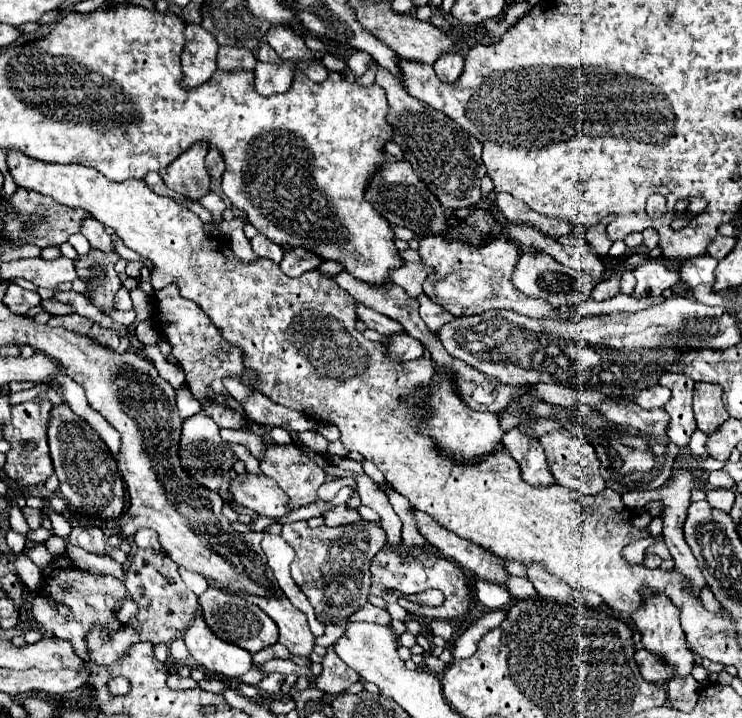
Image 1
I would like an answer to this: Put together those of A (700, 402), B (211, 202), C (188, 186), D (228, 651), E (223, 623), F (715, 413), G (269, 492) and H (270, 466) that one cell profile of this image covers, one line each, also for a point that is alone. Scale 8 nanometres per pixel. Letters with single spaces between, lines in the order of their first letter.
A F
B
C
D
E
G
H

